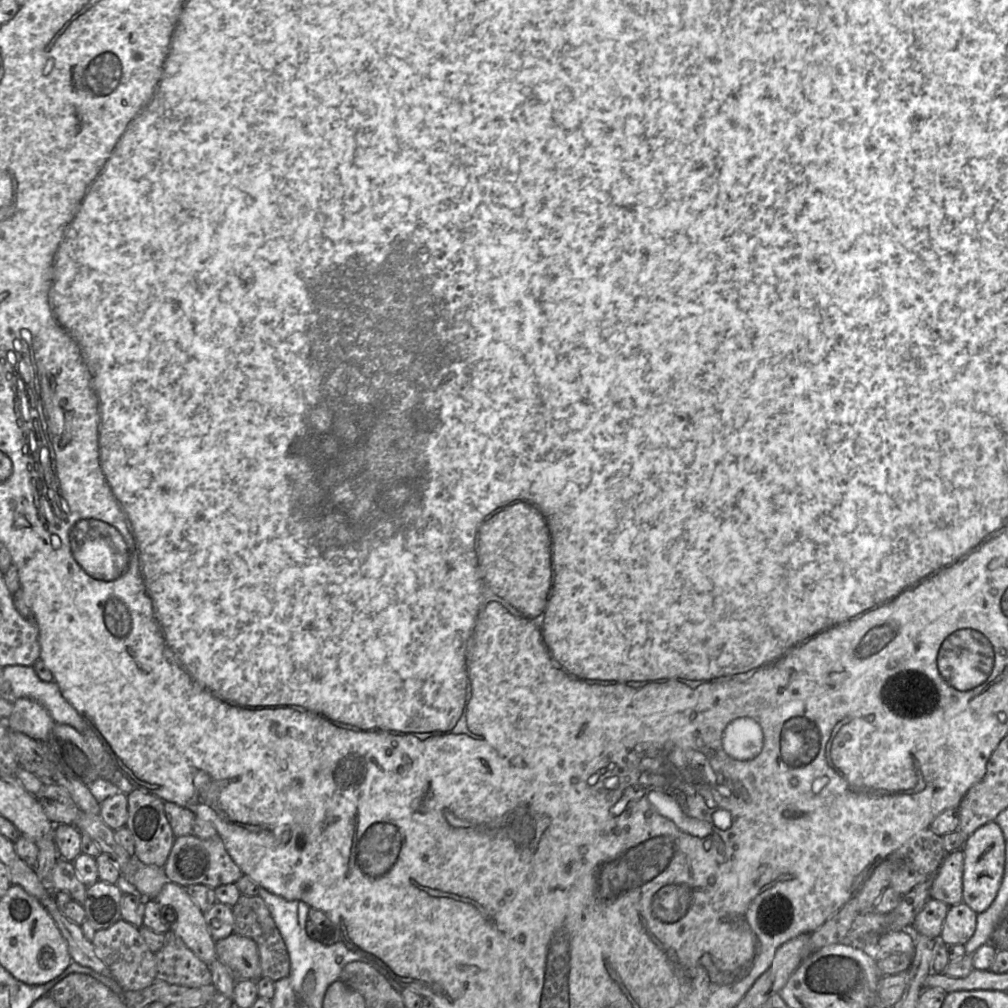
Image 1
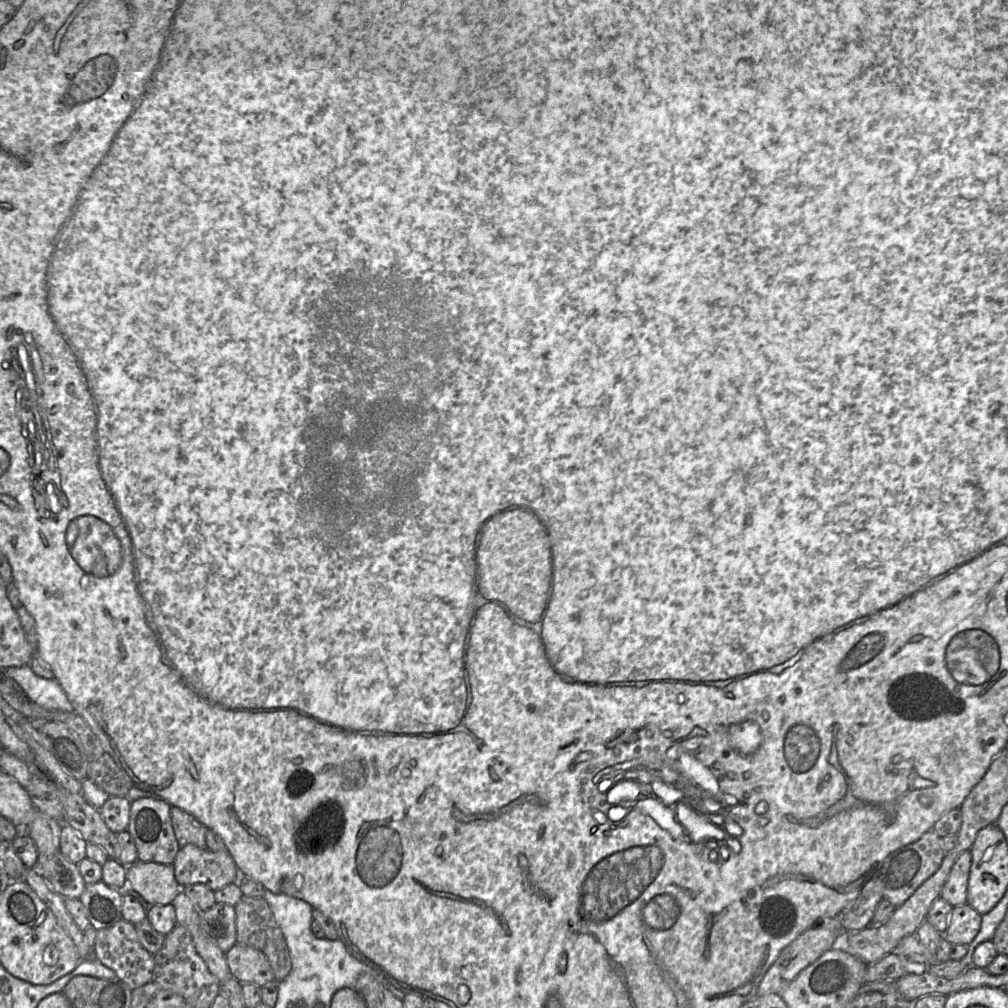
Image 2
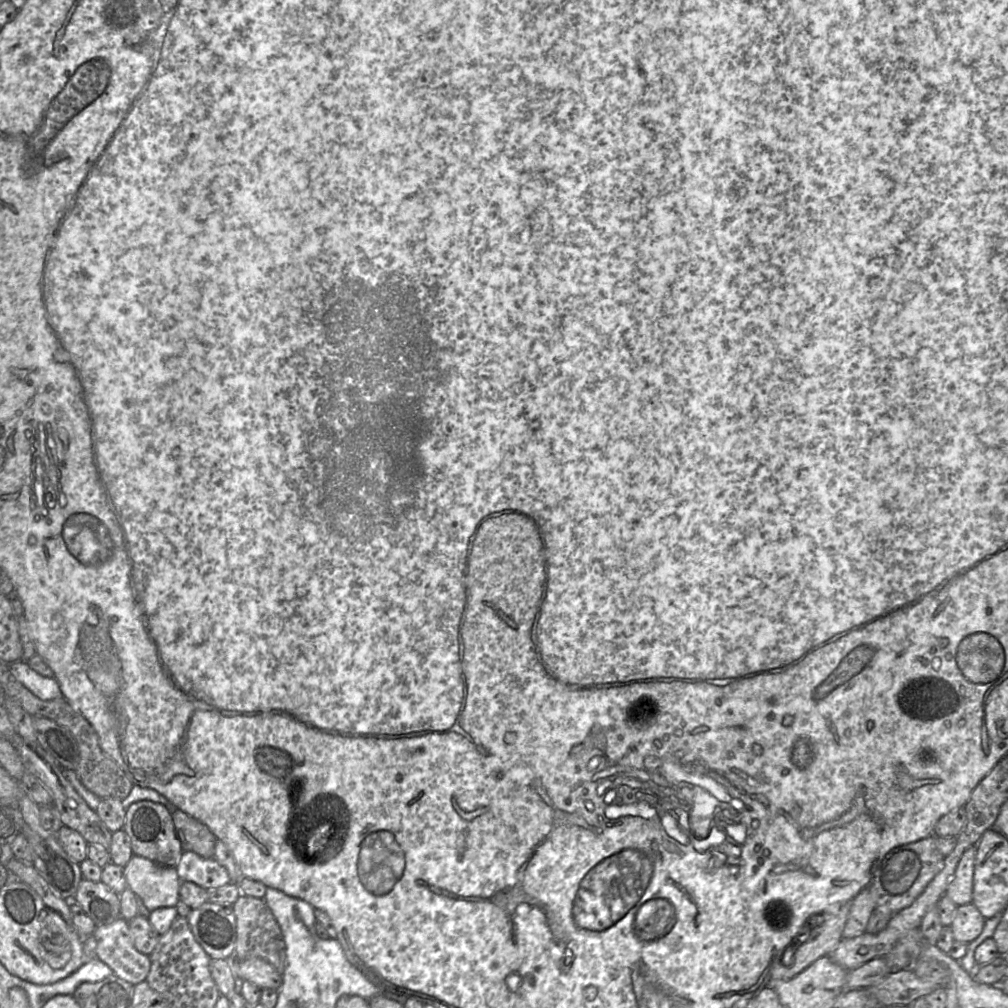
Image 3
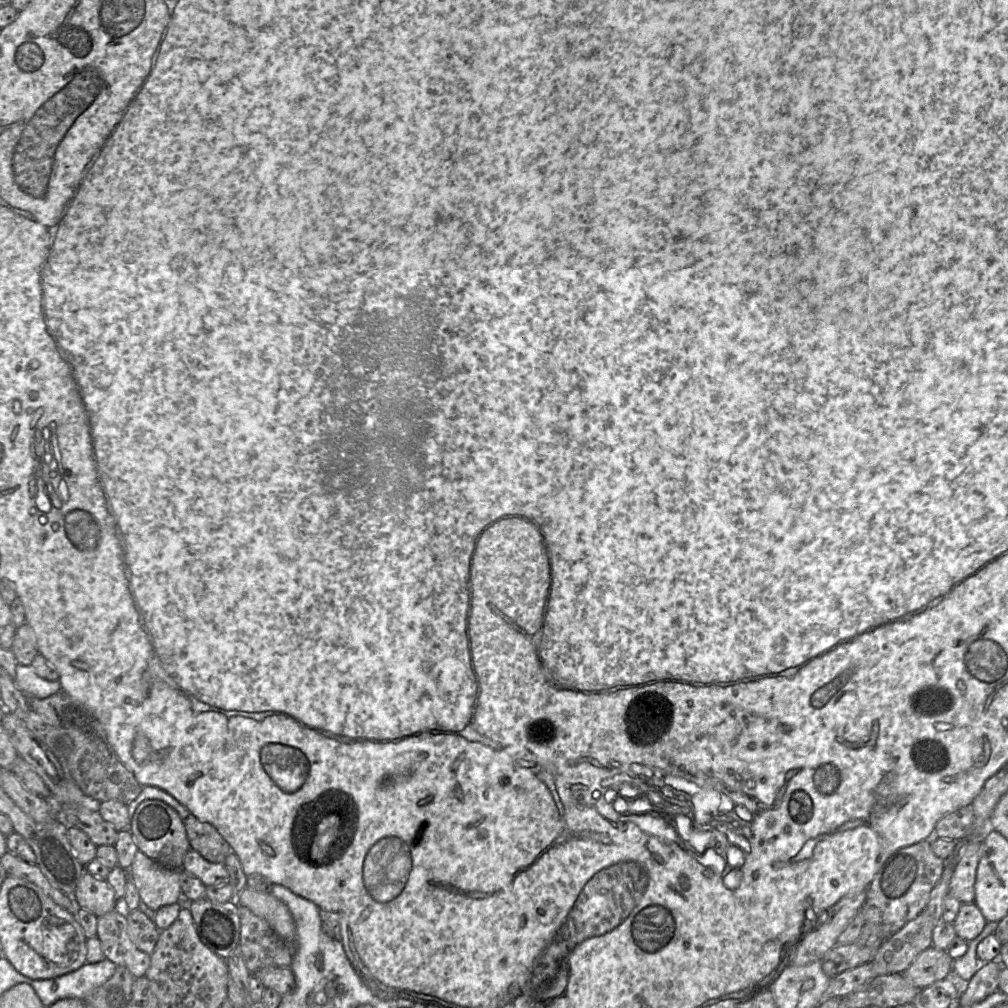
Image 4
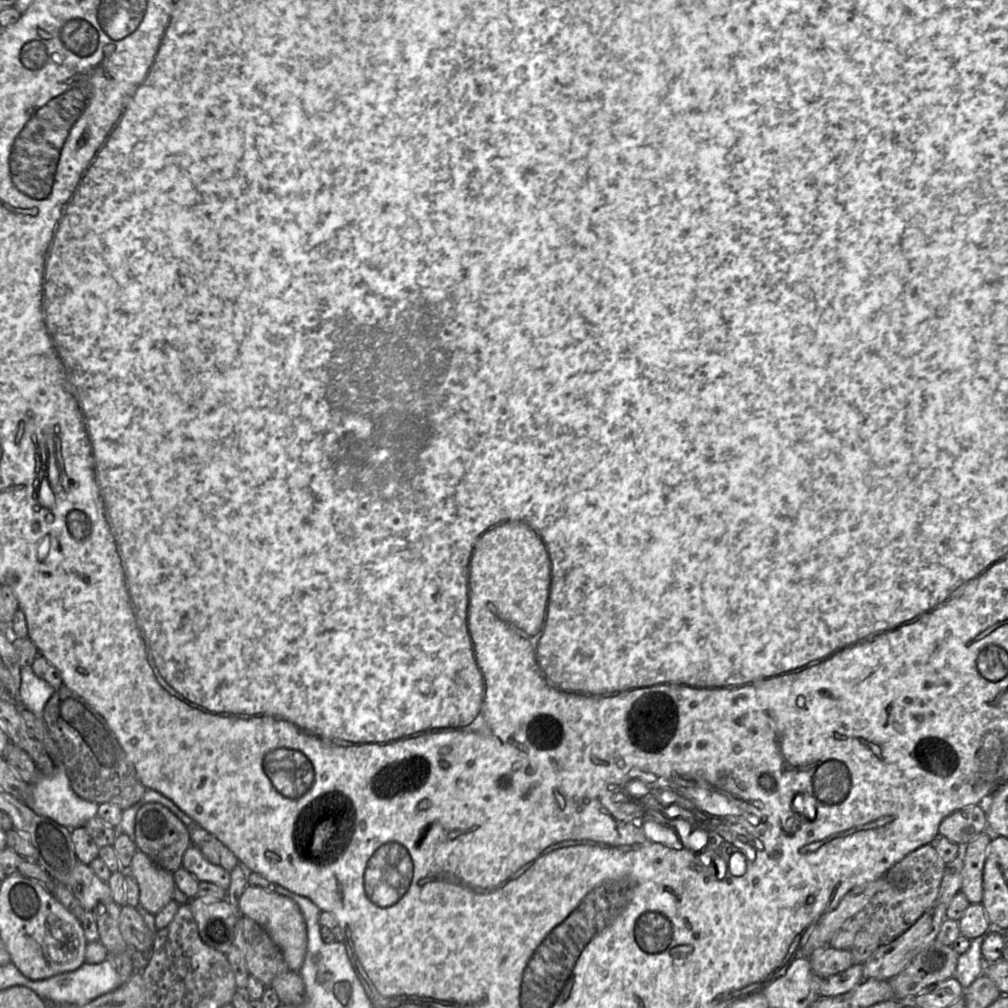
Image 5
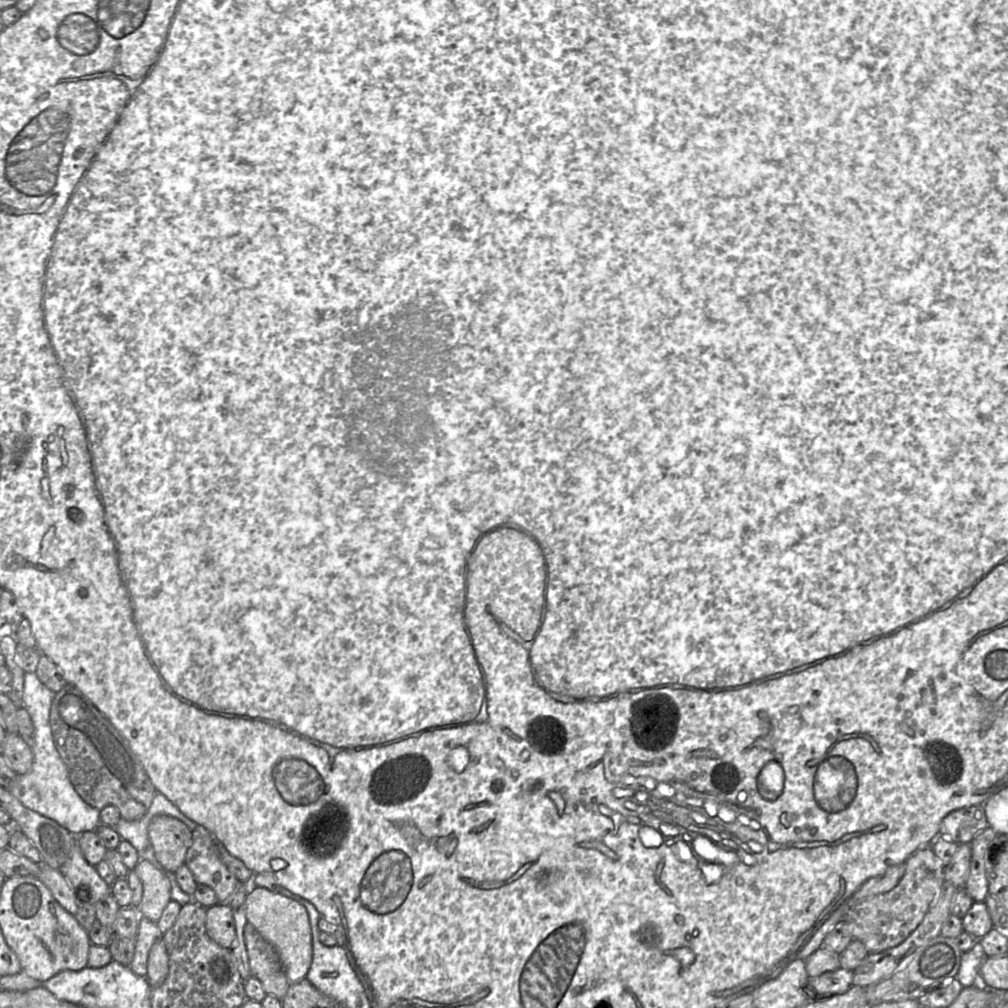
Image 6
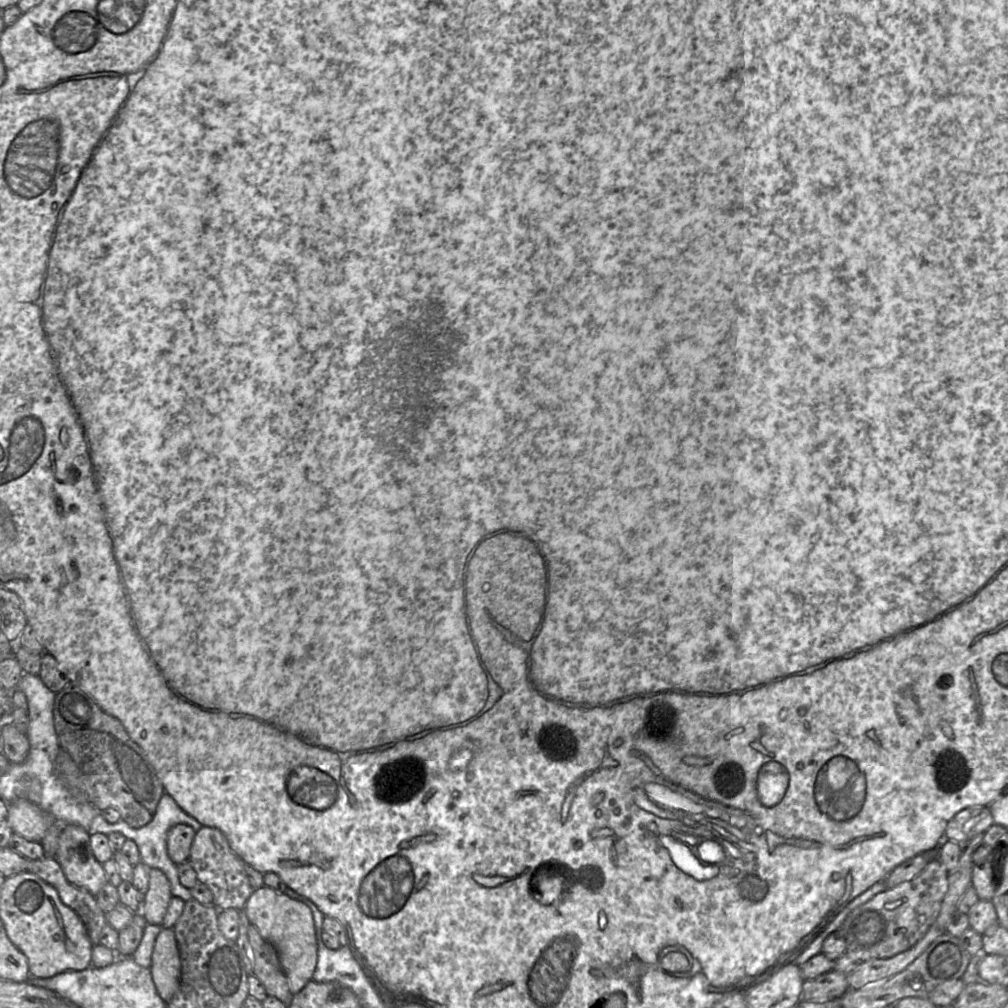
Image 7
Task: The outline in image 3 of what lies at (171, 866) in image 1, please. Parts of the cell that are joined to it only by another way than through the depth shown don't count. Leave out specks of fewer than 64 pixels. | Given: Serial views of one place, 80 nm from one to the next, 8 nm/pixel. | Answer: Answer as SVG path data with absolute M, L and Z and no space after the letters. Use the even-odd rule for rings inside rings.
M192 851L183 852L176 871L181 882L193 882L206 890L232 882L227 870L216 859L205 859Z

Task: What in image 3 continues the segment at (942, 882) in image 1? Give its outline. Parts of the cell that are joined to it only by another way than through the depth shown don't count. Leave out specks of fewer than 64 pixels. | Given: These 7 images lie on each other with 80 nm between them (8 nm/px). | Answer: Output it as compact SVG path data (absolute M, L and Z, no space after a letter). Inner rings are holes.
M976 846L966 849L957 864L955 873L950 880L945 895L957 906L969 904L972 901L974 863Z

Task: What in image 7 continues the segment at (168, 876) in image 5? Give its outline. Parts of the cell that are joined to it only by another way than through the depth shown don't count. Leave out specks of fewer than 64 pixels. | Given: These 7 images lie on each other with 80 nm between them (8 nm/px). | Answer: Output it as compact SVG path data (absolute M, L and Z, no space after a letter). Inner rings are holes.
M157 868L149 869L149 888L140 909L148 924L161 926L172 897L166 875Z

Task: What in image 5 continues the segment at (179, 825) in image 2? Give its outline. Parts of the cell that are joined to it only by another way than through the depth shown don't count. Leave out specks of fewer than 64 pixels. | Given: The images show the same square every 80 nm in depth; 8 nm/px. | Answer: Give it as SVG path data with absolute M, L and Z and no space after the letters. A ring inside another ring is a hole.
M196 823L187 826L192 846L198 848L202 855L212 864L221 866L229 873L239 864L238 858L233 854L233 852L225 846L218 838L203 829Z

